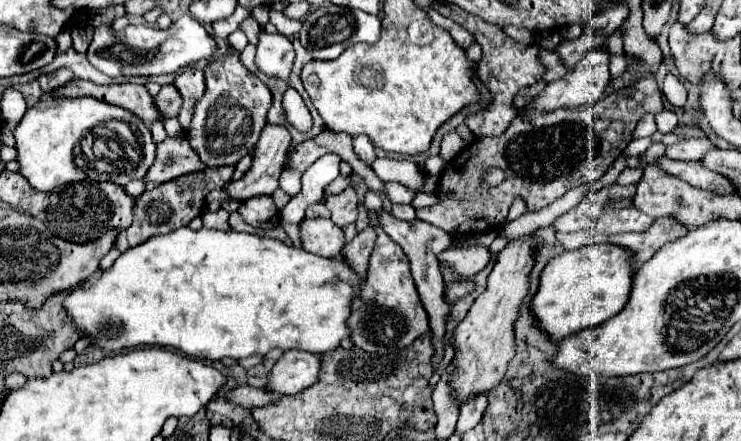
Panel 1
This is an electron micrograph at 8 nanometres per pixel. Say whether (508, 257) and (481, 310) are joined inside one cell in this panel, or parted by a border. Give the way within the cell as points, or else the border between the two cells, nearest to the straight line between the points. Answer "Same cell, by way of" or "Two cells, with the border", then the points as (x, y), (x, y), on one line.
Same cell, by way of (496, 278)

